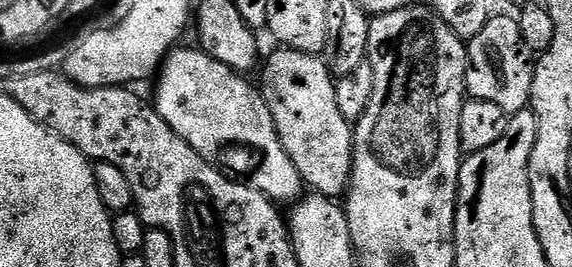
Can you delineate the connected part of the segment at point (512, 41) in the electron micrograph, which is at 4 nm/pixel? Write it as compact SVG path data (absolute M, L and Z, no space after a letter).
M491 16L476 32L476 36L469 39L466 51L466 92L470 98L488 100L488 104L496 104L496 108L503 110L506 115L512 115L530 106L530 93L534 83L534 68L536 62L529 48L524 44L524 36L520 36L517 17L498 18Z

